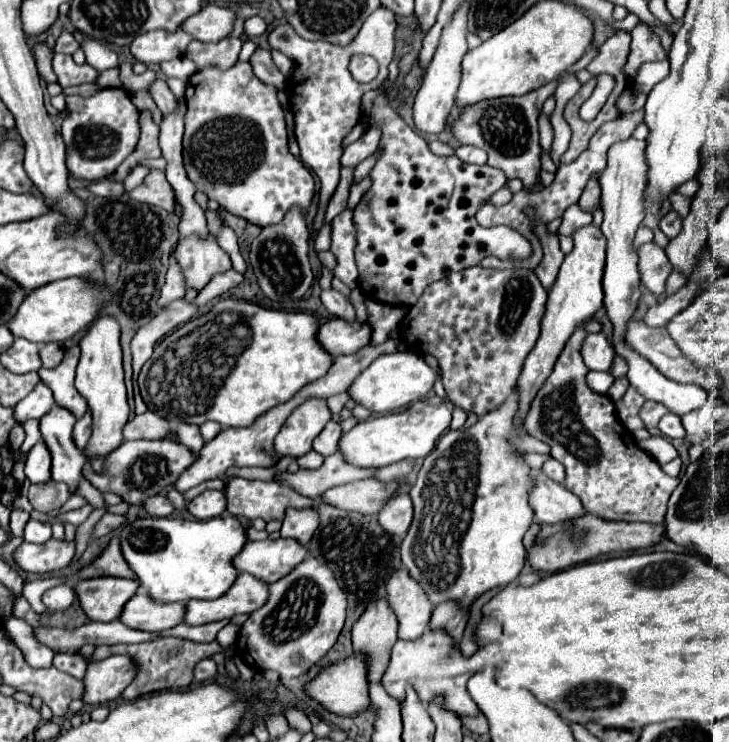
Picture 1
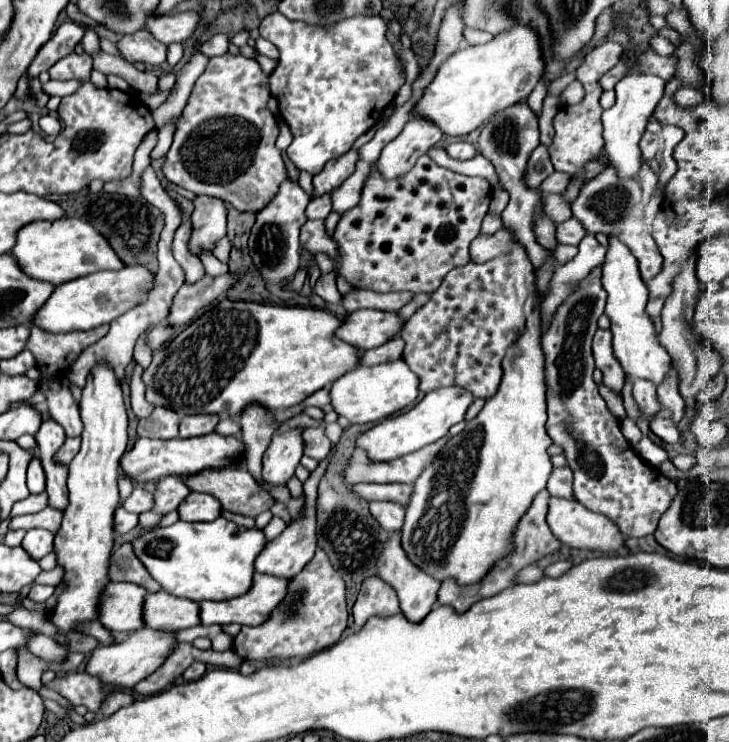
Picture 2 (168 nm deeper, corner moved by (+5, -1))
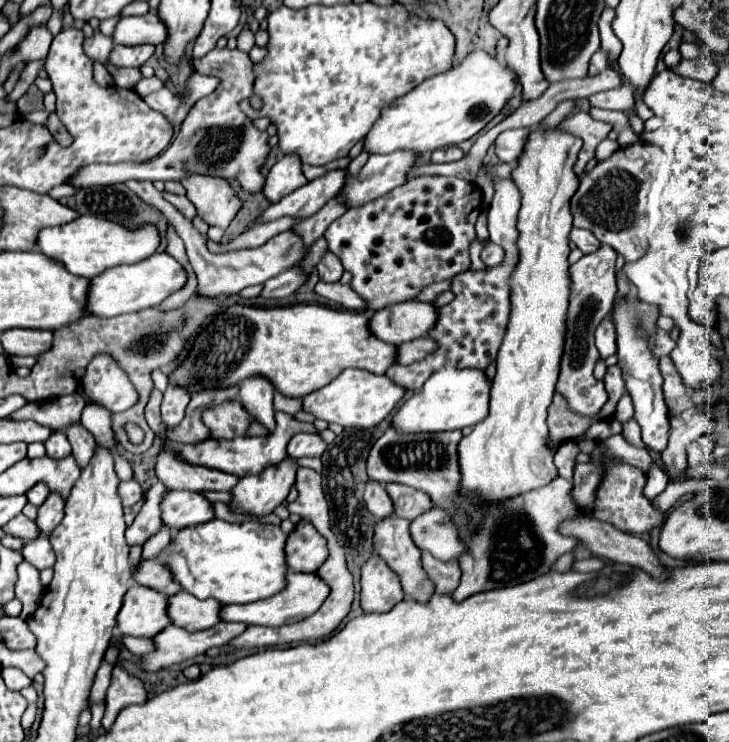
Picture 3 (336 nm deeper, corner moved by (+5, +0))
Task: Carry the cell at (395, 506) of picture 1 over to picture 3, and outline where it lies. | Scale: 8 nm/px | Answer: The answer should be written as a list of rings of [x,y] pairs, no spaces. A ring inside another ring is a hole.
[[[367,481],[367,487],[365,487],[365,505],[367,505],[367,509],[377,519],[383,519],[383,517],[393,513],[391,497],[387,495],[385,485],[379,483],[379,481]]]

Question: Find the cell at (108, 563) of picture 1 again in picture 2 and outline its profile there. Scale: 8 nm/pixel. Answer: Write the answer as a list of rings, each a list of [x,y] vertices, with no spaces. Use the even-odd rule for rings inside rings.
[[[127,542],[121,544],[111,556],[109,580],[111,582],[133,582],[137,586],[143,586],[147,592],[161,590],[159,584],[155,584],[151,580],[151,576],[143,568],[143,564],[139,564],[139,560],[133,556],[133,548]]]

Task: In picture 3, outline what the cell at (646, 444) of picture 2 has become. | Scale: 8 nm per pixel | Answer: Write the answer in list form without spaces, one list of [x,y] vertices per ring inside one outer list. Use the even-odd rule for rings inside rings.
[[[659,465],[651,467],[649,475],[647,475],[647,481],[645,481],[645,487],[643,487],[643,495],[647,495],[647,499],[655,499],[669,483],[669,477],[663,473],[663,469]]]

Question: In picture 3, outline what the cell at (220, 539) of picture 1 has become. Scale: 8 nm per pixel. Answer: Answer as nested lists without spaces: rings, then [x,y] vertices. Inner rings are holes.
[[[213,519],[203,525],[179,529],[173,535],[171,545],[159,555],[175,581],[181,583],[185,591],[199,599],[219,599],[223,605],[229,603],[253,603],[267,599],[287,587],[287,561],[285,561],[287,535],[279,525],[261,523],[257,519],[227,523]],[[203,591],[223,591],[223,593],[203,593]]]

